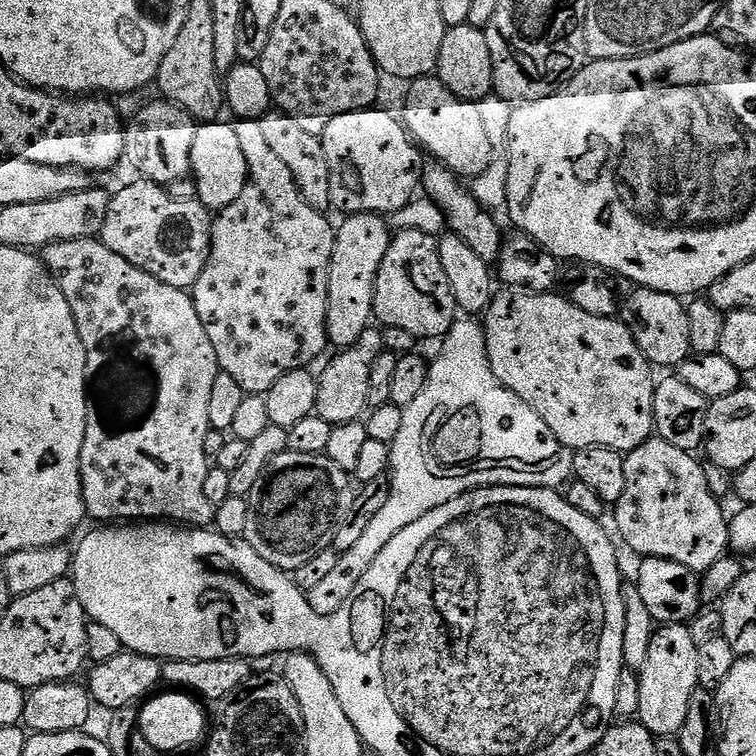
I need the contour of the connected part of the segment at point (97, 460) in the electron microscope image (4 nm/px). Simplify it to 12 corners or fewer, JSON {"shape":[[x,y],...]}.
{"shape":[[42,259],[88,351],[96,522],[211,525],[221,370],[183,288]]}

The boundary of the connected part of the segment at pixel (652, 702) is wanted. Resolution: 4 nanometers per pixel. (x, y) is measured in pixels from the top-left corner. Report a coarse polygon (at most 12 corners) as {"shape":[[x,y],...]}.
{"shape":[[688,624],[657,627],[638,670],[638,722],[679,737],[700,687]]}

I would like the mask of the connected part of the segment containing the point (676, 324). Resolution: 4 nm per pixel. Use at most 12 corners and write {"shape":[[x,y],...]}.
{"shape":[[637,287],[624,325],[649,364],[679,369],[693,355],[681,297]]}

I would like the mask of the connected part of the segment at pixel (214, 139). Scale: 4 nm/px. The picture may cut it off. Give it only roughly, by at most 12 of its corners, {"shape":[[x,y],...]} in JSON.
{"shape":[[204,122],[190,150],[195,199],[222,211],[248,181],[230,123]]}

